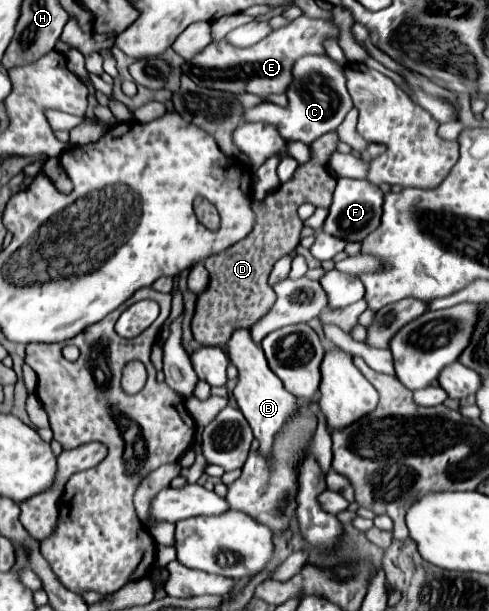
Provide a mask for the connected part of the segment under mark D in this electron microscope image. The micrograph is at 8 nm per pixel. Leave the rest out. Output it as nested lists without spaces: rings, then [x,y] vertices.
[[[326,133],[324,137],[316,139],[312,143],[312,151],[316,151],[316,155],[312,155],[312,161],[300,165],[300,171],[292,183],[280,185],[262,201],[252,201],[256,221],[248,237],[240,239],[218,255],[210,255],[204,261],[204,267],[210,271],[210,285],[198,295],[196,315],[192,319],[192,333],[200,345],[226,345],[234,331],[250,329],[272,309],[276,295],[268,285],[268,277],[276,259],[294,251],[300,243],[300,231],[304,229],[304,223],[298,217],[298,207],[306,201],[332,201],[336,179],[326,169],[328,155],[336,151],[336,141],[336,133]]]

